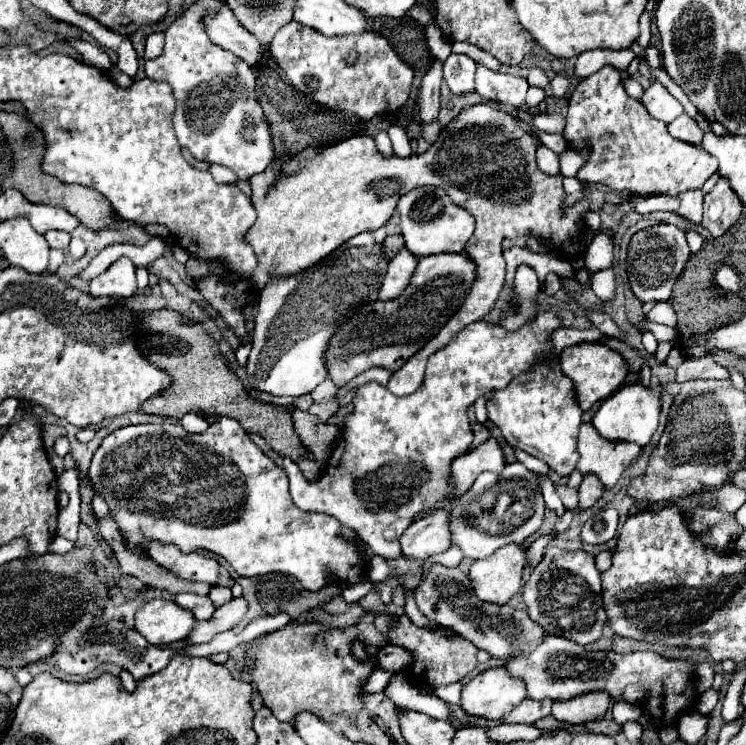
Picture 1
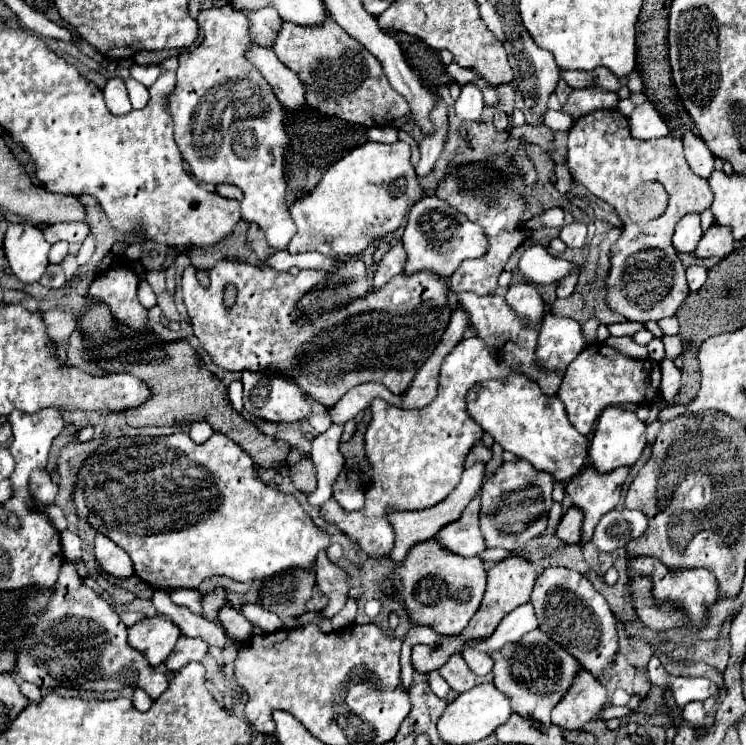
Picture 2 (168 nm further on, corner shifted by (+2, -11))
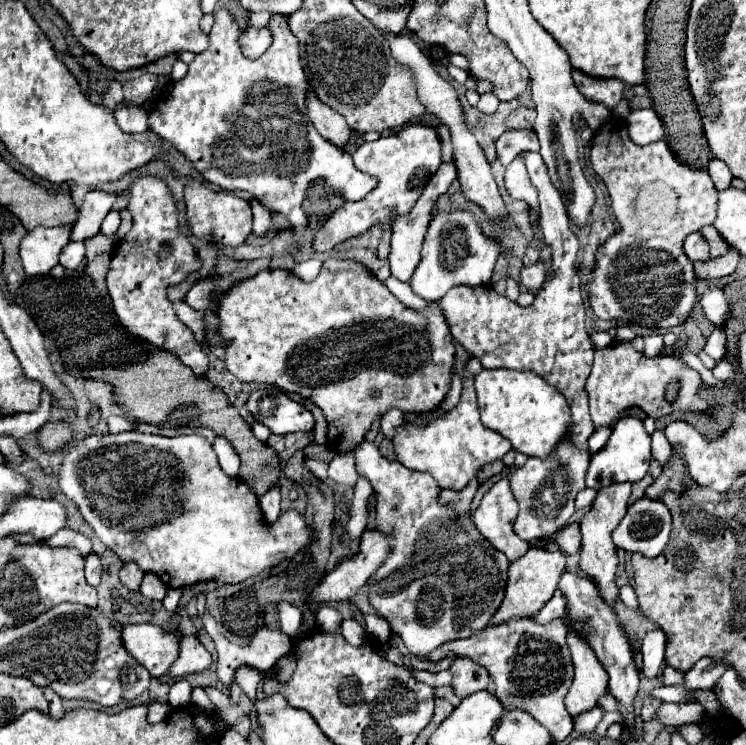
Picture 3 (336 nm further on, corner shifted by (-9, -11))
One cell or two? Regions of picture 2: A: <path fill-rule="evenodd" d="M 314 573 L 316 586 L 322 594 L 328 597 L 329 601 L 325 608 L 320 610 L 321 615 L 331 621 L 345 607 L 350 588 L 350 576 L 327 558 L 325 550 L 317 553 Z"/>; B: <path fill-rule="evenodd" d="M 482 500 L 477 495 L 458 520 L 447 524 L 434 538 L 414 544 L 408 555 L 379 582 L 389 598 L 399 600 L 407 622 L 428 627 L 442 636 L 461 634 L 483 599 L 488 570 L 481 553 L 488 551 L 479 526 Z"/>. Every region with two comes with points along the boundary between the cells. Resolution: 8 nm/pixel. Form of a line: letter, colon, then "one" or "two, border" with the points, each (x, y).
A: one
B: two, border (433, 539), (446, 549), (456, 552), (461, 556), (479, 556)

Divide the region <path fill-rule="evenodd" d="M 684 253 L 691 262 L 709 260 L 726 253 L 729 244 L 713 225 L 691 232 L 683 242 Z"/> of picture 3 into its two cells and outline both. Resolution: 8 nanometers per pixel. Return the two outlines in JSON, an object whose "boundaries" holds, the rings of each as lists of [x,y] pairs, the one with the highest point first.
{"boundaries":[[[[709,225],[699,231],[708,241],[710,246],[710,257],[718,257],[721,256],[721,254],[726,253],[729,244],[726,243],[726,240],[724,240],[722,234],[716,230],[715,226]]],[[[700,231],[691,232],[683,242],[684,253],[691,262],[709,260],[710,246]]]]}

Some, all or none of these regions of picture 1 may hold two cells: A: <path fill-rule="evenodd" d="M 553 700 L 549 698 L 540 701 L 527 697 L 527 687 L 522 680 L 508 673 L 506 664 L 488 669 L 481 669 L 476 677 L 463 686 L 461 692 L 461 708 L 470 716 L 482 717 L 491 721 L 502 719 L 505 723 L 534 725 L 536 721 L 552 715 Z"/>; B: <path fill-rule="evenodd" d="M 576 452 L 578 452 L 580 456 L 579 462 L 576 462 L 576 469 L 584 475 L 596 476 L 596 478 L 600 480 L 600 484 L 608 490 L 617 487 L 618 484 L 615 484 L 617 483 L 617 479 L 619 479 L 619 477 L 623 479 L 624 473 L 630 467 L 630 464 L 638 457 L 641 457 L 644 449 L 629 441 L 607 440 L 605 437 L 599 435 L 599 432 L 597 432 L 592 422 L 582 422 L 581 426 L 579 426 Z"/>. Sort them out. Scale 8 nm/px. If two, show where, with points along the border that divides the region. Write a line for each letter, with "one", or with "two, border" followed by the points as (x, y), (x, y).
A: two, border (527, 698), (514, 707), (501, 718)
B: one

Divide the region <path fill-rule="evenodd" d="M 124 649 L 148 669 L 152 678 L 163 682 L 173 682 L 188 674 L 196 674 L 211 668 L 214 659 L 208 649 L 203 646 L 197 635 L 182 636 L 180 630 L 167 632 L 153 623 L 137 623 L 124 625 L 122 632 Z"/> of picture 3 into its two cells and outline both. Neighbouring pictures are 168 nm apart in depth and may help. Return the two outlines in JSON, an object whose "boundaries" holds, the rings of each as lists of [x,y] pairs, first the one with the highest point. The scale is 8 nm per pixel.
{"boundaries":[[[[153,623],[124,625],[122,632],[124,649],[159,680],[178,658],[182,638],[180,630],[167,632]]],[[[197,635],[184,636],[180,641],[180,653],[161,681],[173,682],[188,674],[196,674],[211,668],[213,656],[203,646]]]]}

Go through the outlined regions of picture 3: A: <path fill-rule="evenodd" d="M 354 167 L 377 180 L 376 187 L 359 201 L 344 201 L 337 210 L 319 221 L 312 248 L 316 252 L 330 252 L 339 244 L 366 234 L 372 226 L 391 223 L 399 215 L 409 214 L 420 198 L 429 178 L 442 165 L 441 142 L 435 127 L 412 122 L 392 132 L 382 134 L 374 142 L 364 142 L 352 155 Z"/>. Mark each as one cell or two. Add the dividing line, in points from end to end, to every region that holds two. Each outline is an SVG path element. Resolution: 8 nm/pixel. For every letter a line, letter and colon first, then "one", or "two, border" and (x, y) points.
A: one

